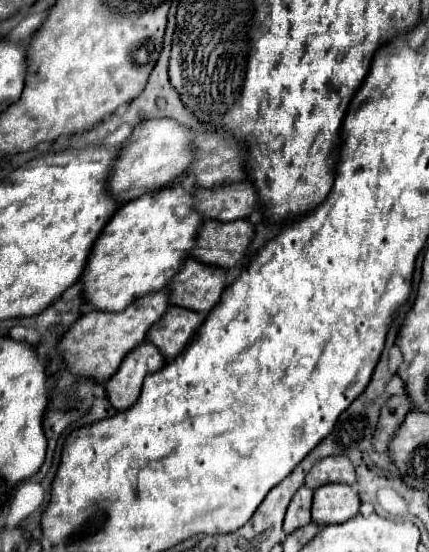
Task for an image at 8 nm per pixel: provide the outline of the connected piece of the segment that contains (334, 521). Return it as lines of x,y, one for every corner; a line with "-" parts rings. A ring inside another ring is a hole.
328,483
314,491
312,521
318,525
338,525
360,511
358,493
346,483

